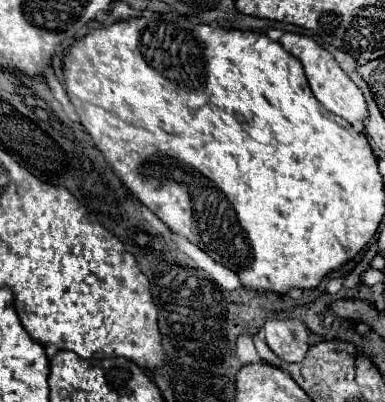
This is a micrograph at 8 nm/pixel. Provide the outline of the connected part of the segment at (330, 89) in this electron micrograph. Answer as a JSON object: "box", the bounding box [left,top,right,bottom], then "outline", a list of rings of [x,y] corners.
{"box":[279,33,367,123],"outline":[[[283,33],[279,43],[303,63],[311,91],[327,111],[343,117],[349,123],[361,121],[367,117],[367,105],[365,105],[361,89],[349,79],[349,75],[339,67],[339,63],[327,49],[323,49],[319,43],[315,43],[309,35],[299,35],[299,33]]]}

